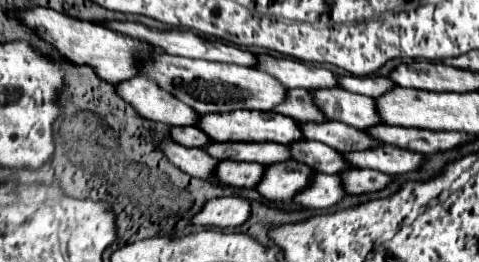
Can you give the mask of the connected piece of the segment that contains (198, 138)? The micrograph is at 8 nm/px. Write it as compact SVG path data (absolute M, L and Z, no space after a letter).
M169 127L171 131L171 139L185 145L185 147L203 147L209 137L205 137L205 133L201 133L197 127Z

